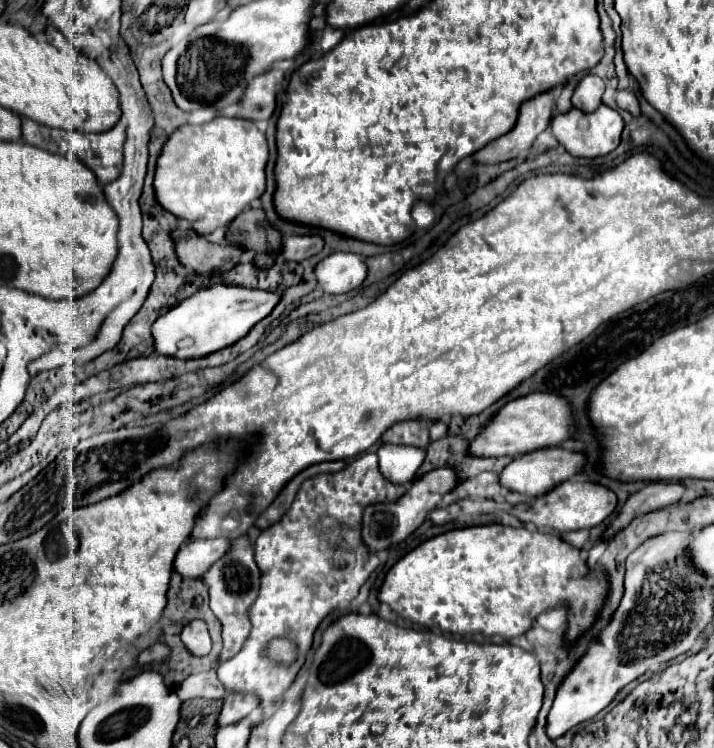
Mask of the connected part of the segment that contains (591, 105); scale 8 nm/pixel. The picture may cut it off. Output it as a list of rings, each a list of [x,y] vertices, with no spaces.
[[[586,75],[574,91],[572,105],[584,113],[592,113],[602,105],[600,101],[602,93],[604,93],[604,81],[596,75]]]

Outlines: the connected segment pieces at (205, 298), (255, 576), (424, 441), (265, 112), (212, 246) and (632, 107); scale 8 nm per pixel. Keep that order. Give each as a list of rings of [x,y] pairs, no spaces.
[[[214,283],[198,289],[192,297],[184,299],[180,305],[156,319],[152,325],[156,351],[170,357],[204,357],[216,349],[224,349],[224,345],[234,345],[258,321],[268,317],[280,299],[282,295],[274,291],[226,283]]]
[[[248,535],[234,539],[230,543],[228,553],[224,553],[224,557],[220,557],[220,561],[216,561],[204,573],[202,579],[208,585],[210,609],[222,623],[222,639],[224,639],[224,647],[220,653],[220,663],[222,663],[222,661],[228,661],[230,657],[234,657],[242,649],[242,643],[246,641],[246,637],[250,633],[250,621],[246,617],[246,611],[254,603],[254,599],[258,595],[258,587],[260,587],[260,571],[256,567]]]
[[[406,421],[390,427],[384,437],[384,443],[400,443],[400,445],[414,445],[414,447],[428,447],[428,423],[424,421]]]
[[[272,69],[256,77],[244,91],[242,117],[250,121],[268,121],[276,109],[276,87],[282,83],[284,71]]]
[[[176,229],[174,241],[176,241],[176,253],[180,263],[194,271],[196,269],[220,271],[220,265],[222,271],[228,271],[238,263],[242,255],[240,245],[210,243],[204,235],[194,233],[194,229]]]
[[[620,91],[620,93],[616,95],[616,105],[618,105],[620,109],[628,111],[628,113],[634,115],[634,117],[640,115],[640,105],[638,105],[638,99],[636,99],[634,91]]]

